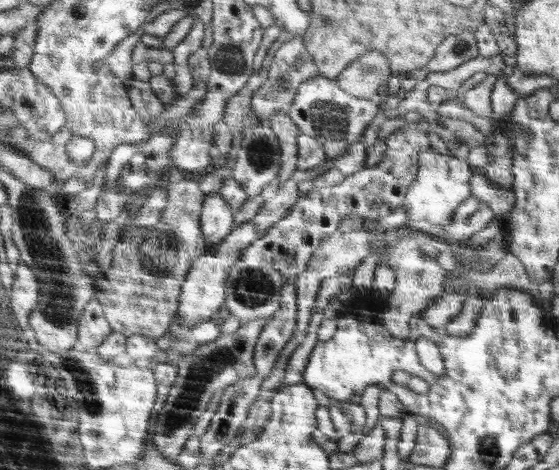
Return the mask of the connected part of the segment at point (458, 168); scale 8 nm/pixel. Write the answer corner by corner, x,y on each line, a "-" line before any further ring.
431,147
421,152
419,159
419,173
407,190
402,206
412,222
416,223
418,220
424,220
435,224
435,226
447,226
451,222
451,218
455,216
455,210
467,198
472,197
469,178
476,170
469,165
468,160
460,160
451,153
442,156

